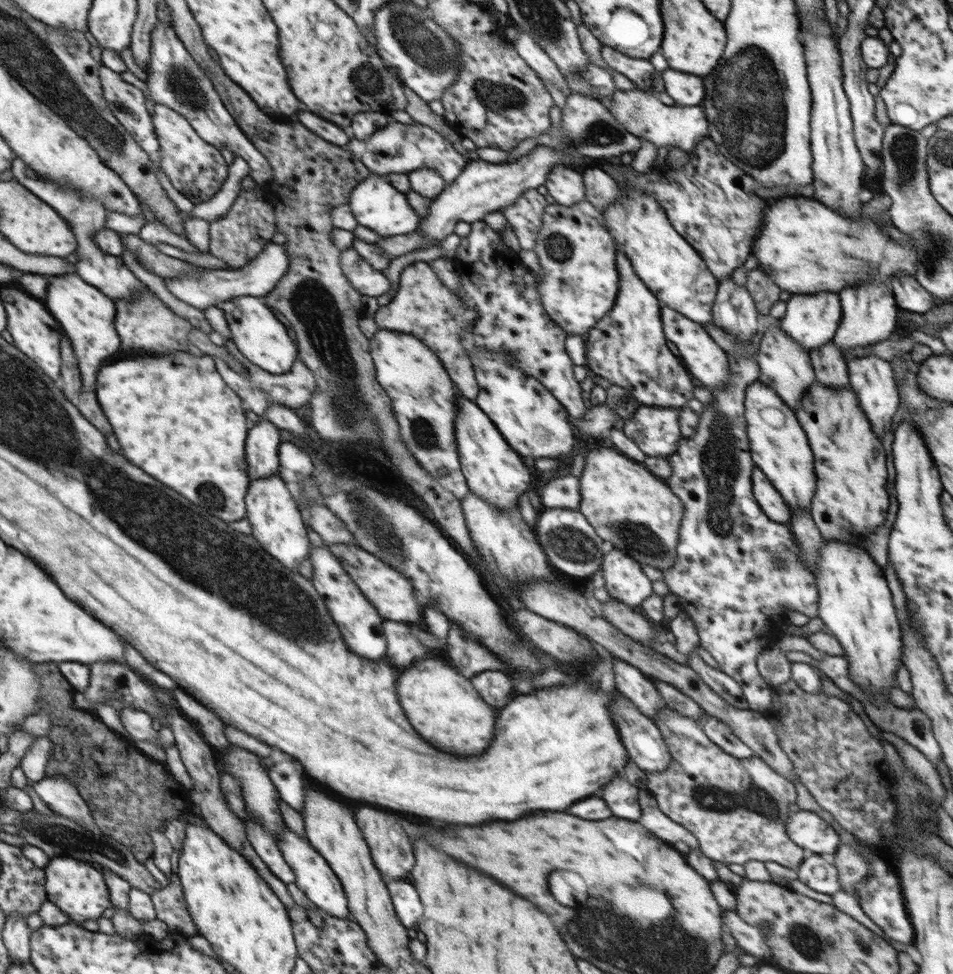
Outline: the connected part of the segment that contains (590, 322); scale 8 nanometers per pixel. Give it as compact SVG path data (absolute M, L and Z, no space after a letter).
M584 200L576 206L547 206L543 215L543 225L537 236L534 252L542 268L541 281L536 281L541 305L546 314L568 335L586 335L587 332L612 310L618 296L619 274L616 266L617 244L608 232L604 217L592 204Z

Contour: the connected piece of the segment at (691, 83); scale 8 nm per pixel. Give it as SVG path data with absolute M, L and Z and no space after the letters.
M668 68L661 72L664 90L680 106L698 106L704 98L702 78Z

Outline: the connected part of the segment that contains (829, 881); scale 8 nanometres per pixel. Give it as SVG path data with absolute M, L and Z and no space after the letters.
M813 853L809 858L803 859L798 873L799 879L815 891L832 896L842 888L834 856Z

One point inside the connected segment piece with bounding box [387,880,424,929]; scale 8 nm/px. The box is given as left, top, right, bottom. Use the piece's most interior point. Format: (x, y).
(408, 907)

